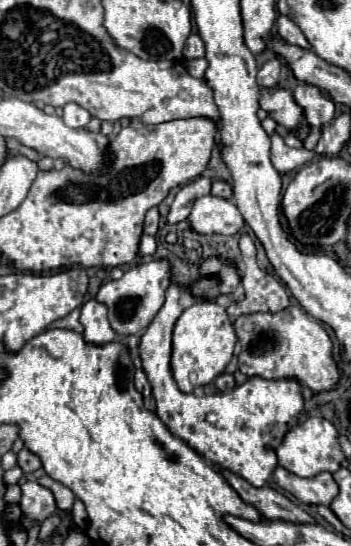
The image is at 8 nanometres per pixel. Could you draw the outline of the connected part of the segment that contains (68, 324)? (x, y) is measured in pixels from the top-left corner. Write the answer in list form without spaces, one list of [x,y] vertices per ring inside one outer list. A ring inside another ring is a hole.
[[[74,309],[70,315],[54,321],[52,325],[48,325],[48,329],[70,329],[70,331],[76,331],[76,333],[82,333],[82,325],[80,325],[80,309]]]

